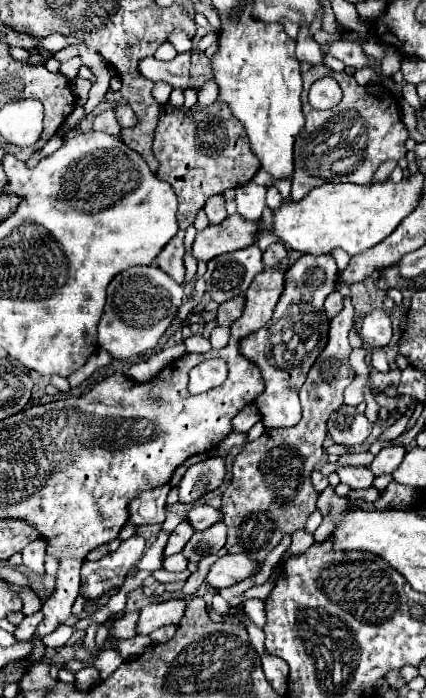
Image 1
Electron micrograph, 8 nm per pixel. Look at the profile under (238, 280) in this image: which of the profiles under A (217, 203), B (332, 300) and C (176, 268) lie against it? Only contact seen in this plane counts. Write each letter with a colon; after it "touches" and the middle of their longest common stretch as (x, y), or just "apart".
A: apart
B: apart
C: apart

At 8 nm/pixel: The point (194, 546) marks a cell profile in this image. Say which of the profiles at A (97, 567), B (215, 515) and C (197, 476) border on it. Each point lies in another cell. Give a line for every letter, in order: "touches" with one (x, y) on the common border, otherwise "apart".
A: apart
B: touches (209, 527)
C: apart

